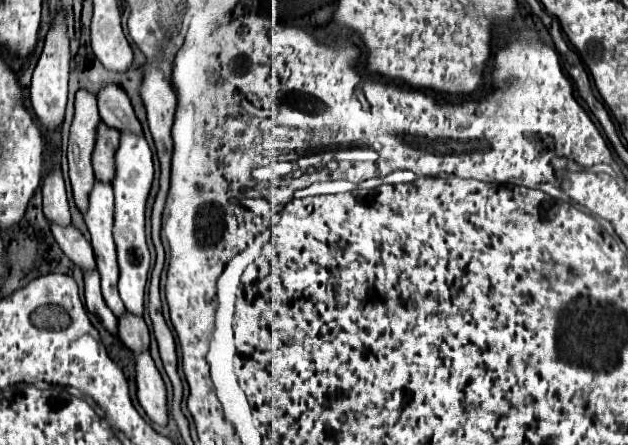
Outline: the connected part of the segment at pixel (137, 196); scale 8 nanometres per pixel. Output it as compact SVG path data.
M121 133L121 145L115 155L117 173L113 179L115 191L115 227L113 237L119 255L119 293L129 313L137 313L143 317L143 301L145 301L145 285L149 273L149 249L145 239L145 205L153 185L153 153L145 141L145 137L133 133Z

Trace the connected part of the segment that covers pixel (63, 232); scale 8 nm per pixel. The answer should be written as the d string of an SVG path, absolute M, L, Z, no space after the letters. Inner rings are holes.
M51 225L53 237L57 241L57 245L61 247L61 251L81 269L81 271L95 271L95 257L93 257L93 247L89 241L83 239L83 235L73 227L59 227L59 225Z

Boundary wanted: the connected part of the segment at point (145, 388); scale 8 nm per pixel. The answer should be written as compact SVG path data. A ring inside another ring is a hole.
M149 353L135 355L137 361L137 397L147 417L157 425L167 425L167 389Z

